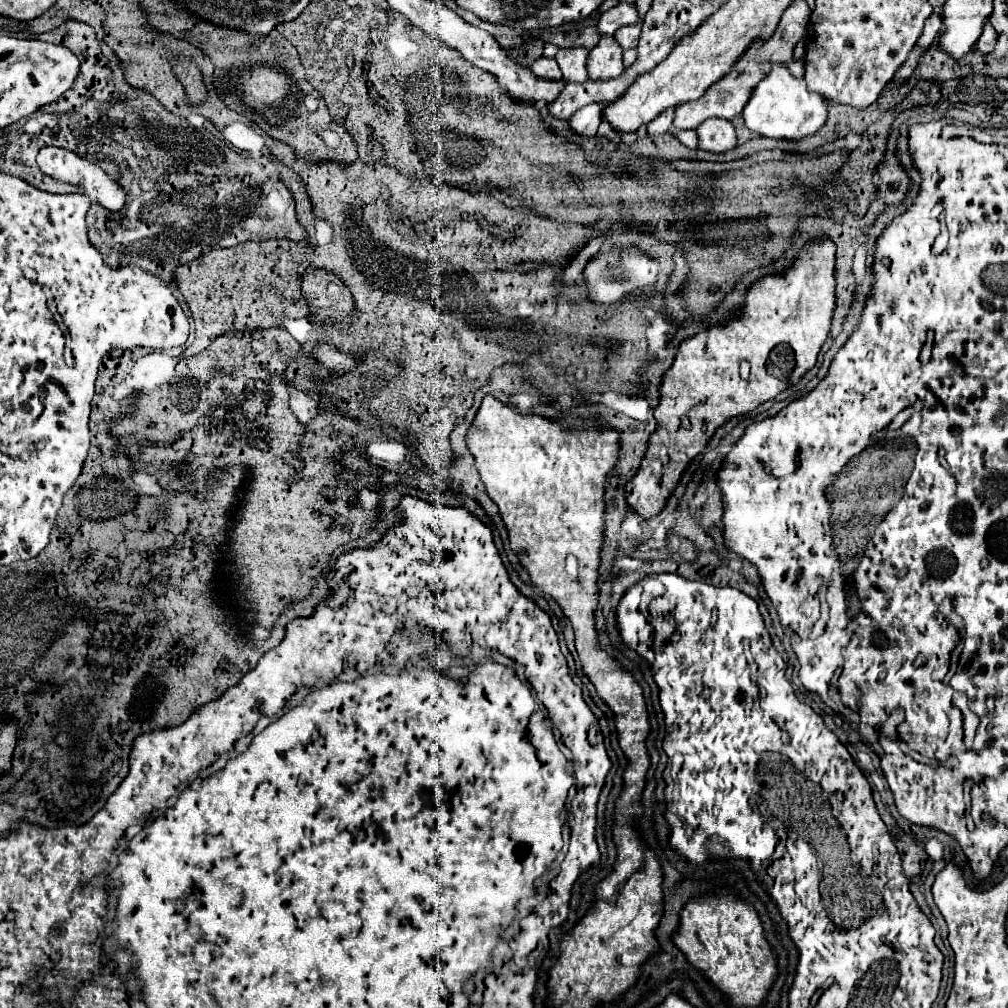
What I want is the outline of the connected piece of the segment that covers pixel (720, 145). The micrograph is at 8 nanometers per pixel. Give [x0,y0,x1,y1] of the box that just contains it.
[697,117,737,153]

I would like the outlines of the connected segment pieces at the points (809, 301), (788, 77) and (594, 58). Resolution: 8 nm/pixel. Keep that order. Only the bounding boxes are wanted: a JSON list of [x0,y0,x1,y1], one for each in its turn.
[[625,237,835,517],[743,65,827,139],[589,35,623,79]]

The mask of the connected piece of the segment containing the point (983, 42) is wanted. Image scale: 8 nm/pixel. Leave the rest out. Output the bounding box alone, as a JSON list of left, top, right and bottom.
[977,17,997,55]

